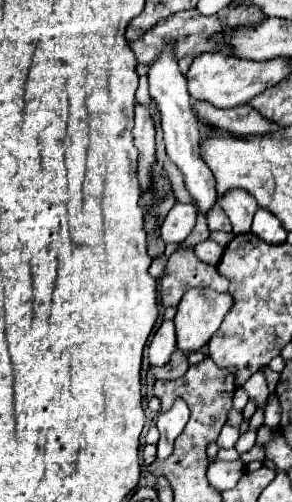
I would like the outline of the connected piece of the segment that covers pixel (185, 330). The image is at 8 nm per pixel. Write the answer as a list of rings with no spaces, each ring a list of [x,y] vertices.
[[[202,288],[188,290],[182,296],[178,312],[174,316],[176,348],[182,350],[184,354],[190,354],[206,346],[230,308],[232,308],[230,294],[220,294]]]

